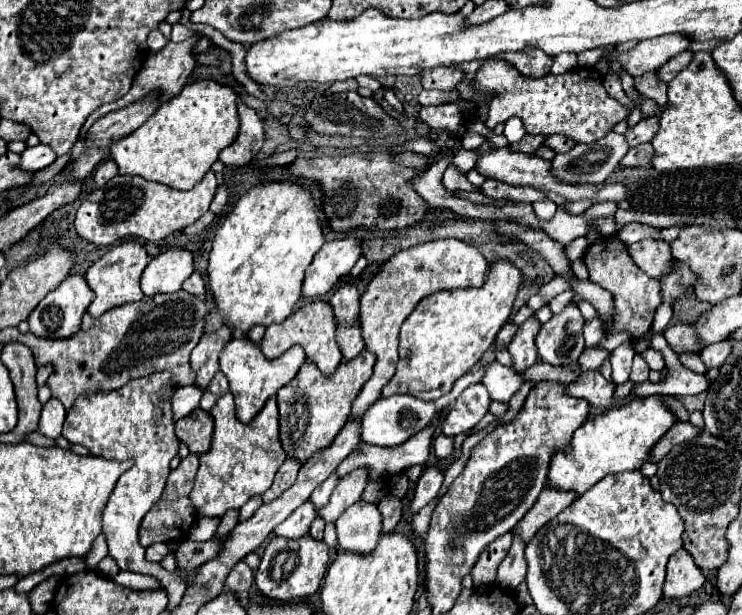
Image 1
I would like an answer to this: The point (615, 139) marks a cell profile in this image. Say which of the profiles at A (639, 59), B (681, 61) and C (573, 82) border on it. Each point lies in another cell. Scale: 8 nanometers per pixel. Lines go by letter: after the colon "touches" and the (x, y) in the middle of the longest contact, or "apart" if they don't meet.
A: apart
B: apart
C: touches (595, 139)

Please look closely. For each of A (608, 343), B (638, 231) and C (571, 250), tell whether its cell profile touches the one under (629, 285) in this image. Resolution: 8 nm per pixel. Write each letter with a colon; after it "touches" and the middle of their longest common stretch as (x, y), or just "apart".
A: touches (623, 330)
B: touches (621, 242)
C: touches (585, 251)

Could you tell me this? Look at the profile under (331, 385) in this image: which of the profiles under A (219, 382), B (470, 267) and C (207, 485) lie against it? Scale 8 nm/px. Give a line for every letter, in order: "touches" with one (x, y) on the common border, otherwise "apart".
A: apart
B: touches (364, 382)
C: touches (279, 427)

